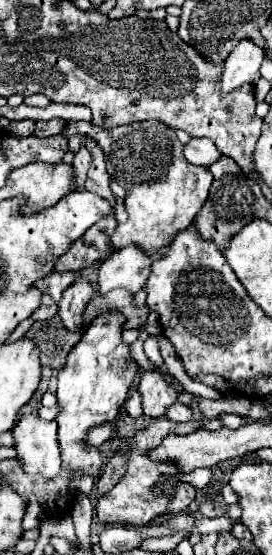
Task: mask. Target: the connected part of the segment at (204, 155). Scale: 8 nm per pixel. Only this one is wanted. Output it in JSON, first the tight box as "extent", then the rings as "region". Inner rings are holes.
{"extent":[183,138,221,166],"region":[[[191,138],[183,146],[183,156],[195,164],[195,166],[209,166],[215,160],[219,160],[221,152],[215,148],[215,144],[207,138]]]}

